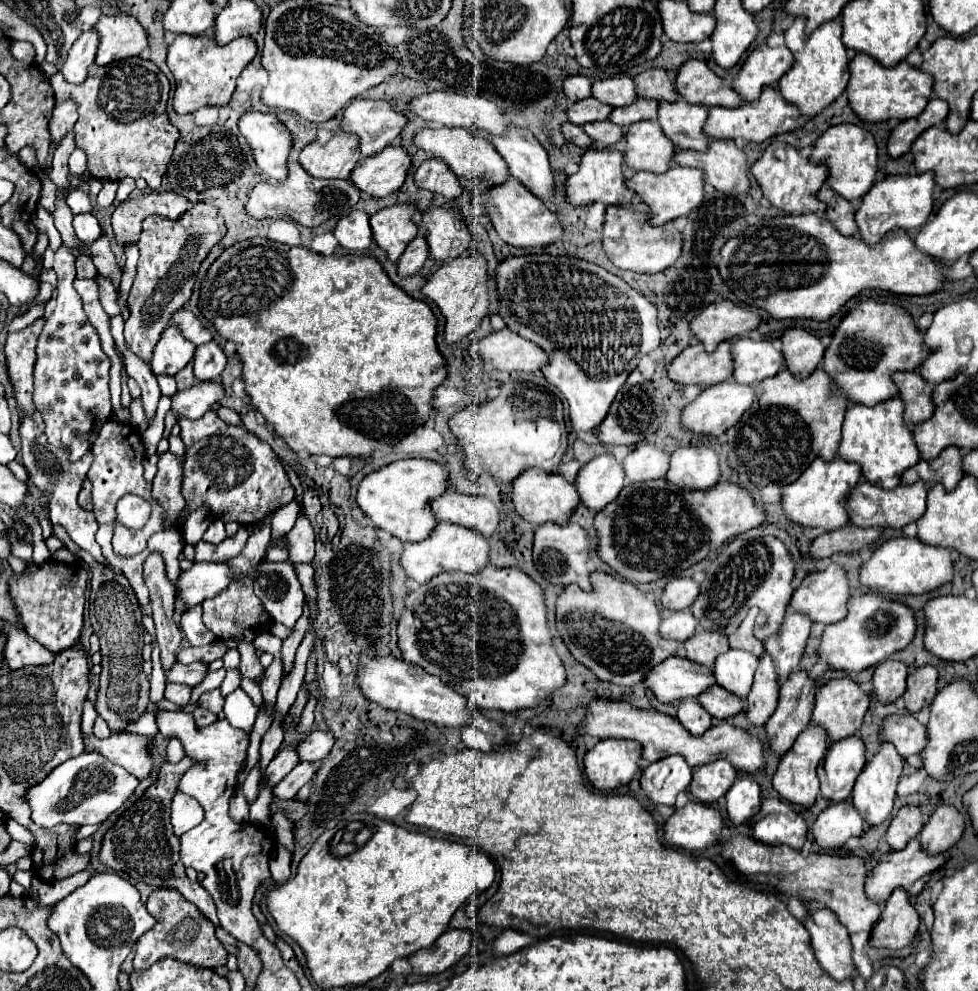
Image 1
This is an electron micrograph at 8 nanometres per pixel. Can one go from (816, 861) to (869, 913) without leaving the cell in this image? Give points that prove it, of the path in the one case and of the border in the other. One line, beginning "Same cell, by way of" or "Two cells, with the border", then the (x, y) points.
Same cell, by way of (863, 915)

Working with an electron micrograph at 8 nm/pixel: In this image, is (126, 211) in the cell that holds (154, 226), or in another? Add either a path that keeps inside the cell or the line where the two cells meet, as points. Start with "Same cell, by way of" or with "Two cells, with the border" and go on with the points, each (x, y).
Two cells, with the border (137, 242), (142, 232), (142, 221), (146, 217), (160, 214), (160, 217), (177, 219), (190, 209), (193, 204)

